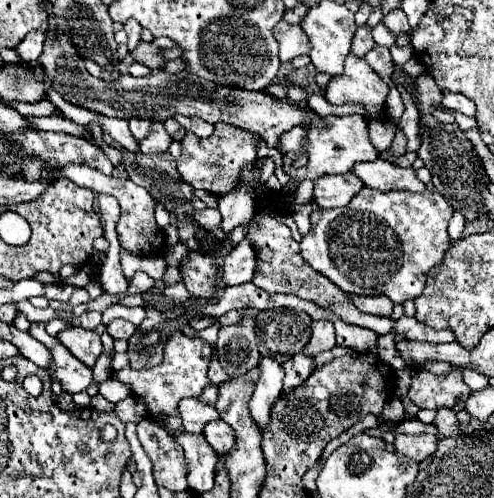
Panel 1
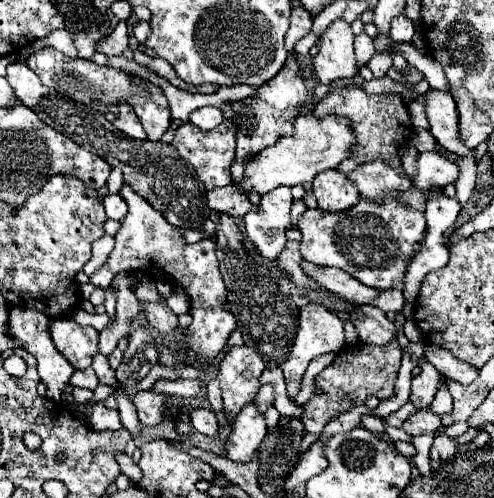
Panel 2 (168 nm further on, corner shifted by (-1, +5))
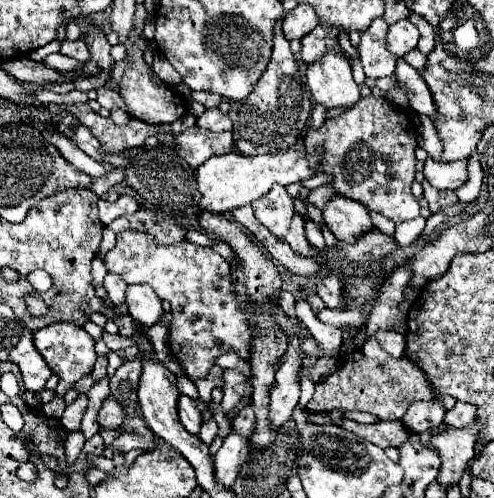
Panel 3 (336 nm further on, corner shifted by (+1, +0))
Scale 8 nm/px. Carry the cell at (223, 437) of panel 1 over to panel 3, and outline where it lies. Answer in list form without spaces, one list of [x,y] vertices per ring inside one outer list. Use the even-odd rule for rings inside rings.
[[[188,395],[178,397],[178,419],[186,431],[198,435],[198,431],[202,427],[202,413],[198,411],[196,401],[190,399]]]

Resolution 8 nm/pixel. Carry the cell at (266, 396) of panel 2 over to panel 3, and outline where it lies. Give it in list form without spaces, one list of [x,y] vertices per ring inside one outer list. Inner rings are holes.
[[[246,405],[236,417],[234,417],[234,431],[242,433],[244,437],[250,437],[254,431],[254,411],[252,405]]]

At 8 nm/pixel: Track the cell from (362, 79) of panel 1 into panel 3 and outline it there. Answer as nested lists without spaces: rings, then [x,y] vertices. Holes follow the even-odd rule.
[[[374,95],[362,97],[352,109],[344,111],[344,115],[328,119],[318,131],[308,129],[306,137],[304,137],[304,145],[306,145],[306,149],[310,149],[310,153],[314,153],[314,149],[322,147],[322,169],[318,169],[318,173],[332,175],[330,185],[334,187],[334,191],[338,195],[358,201],[368,211],[382,213],[384,217],[388,217],[394,223],[402,223],[402,221],[408,221],[408,219],[414,219],[420,215],[420,205],[410,191],[410,185],[416,175],[414,149],[418,147],[418,131],[410,123],[408,115],[398,107],[394,109],[394,105],[388,99],[374,97]]]

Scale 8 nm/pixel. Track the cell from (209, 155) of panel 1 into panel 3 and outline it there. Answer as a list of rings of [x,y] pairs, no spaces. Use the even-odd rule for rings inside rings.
[[[190,127],[184,133],[176,137],[178,147],[176,153],[180,153],[186,163],[196,169],[212,155],[224,155],[232,147],[232,133],[214,133],[200,127]]]

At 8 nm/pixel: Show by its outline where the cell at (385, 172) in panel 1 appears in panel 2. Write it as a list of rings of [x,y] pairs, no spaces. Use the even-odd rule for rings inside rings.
[[[424,152],[416,158],[414,186],[418,190],[428,190],[432,186],[444,186],[458,178],[458,166],[448,162],[438,152]]]

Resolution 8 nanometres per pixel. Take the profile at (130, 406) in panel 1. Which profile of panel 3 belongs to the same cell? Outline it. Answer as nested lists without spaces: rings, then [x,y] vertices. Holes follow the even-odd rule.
[[[96,433],[90,441],[86,441],[86,445],[84,445],[84,453],[102,455],[102,451],[104,451],[104,441],[102,441],[102,437]]]

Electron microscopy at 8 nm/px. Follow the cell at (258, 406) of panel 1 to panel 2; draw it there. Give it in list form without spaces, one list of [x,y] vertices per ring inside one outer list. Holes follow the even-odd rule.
[[[252,400],[252,404],[248,404],[248,408],[236,416],[234,428],[226,442],[226,456],[234,462],[250,462],[252,452],[260,446],[266,432],[264,414],[258,412],[258,404]]]

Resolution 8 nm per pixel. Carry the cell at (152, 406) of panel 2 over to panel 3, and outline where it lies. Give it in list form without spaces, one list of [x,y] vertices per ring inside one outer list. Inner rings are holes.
[[[106,397],[100,411],[98,411],[98,425],[104,427],[104,429],[114,429],[114,427],[120,427],[126,419],[126,413],[122,409],[122,405],[118,405],[114,401],[114,397]]]

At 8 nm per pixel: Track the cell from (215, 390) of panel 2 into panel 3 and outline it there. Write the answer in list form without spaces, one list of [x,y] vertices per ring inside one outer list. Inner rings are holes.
[[[212,417],[208,422],[202,425],[198,437],[207,445],[211,445],[217,434],[218,425]]]

